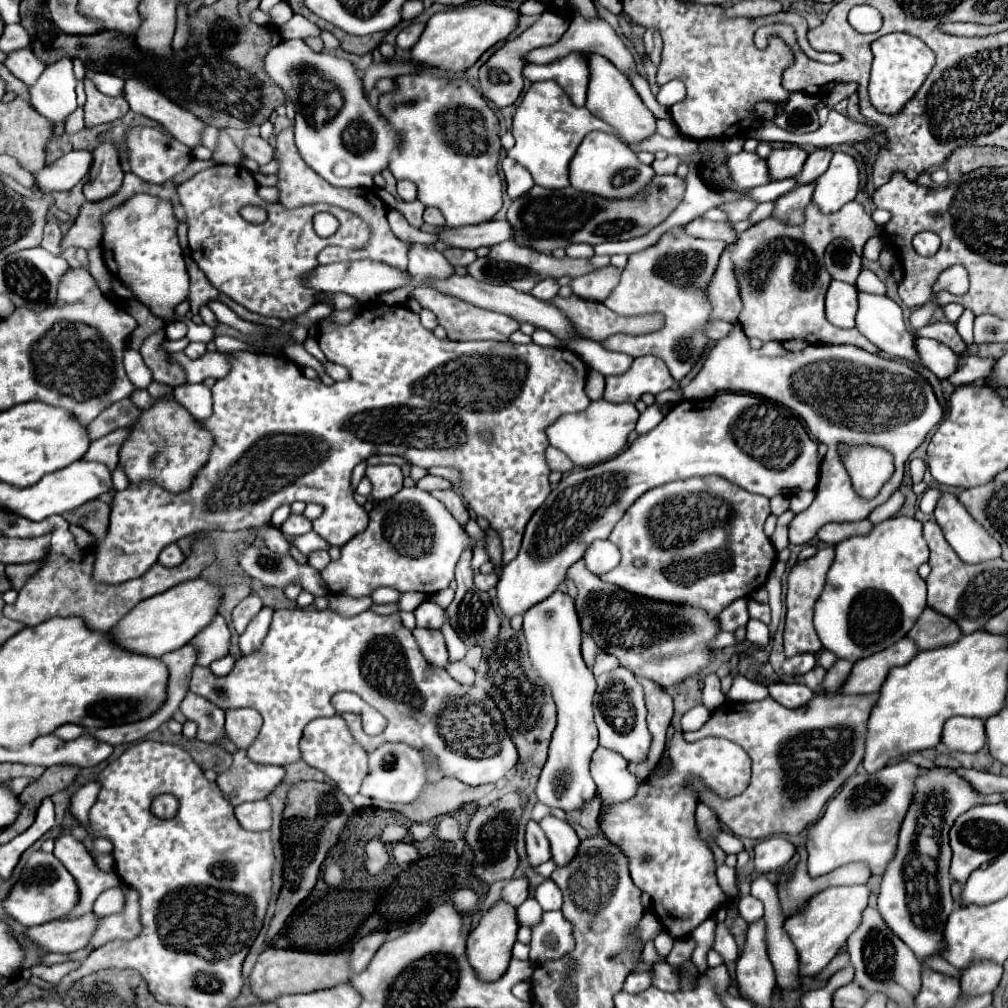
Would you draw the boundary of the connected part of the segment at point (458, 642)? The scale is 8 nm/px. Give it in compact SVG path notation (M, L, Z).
M446 615L446 621L442 626L442 633L445 638L445 642L448 649L448 655L450 655L450 663L454 663L454 661L460 661L460 659L464 659L464 655L466 655L466 645L462 643L462 639L460 639L458 633L454 631L453 627L450 625L450 619L448 615Z

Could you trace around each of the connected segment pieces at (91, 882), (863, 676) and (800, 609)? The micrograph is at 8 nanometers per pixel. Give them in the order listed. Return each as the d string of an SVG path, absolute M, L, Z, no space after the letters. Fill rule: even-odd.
M74 837L56 839L54 855L68 869L68 873L76 879L78 893L80 893L80 899L78 899L76 907L66 917L62 917L66 921L68 919L78 919L86 913L92 913L92 905L94 905L96 897L102 891L122 883L116 871L110 871L110 873L100 871L94 865L94 861L92 861L88 849L84 847L84 843L76 841Z
M908 637L890 645L888 649L874 653L854 663L846 683L838 689L840 695L868 695L878 693L888 671L896 665L908 663L918 653L918 647Z
M824 547L818 549L816 555L800 561L794 565L794 569L788 575L787 593L786 593L786 616L785 630L783 635L785 656L792 657L798 651L808 651L808 653L818 653L822 649L822 643L818 639L818 633L812 623L814 615L814 605L824 591L826 585L826 573L834 561L834 547Z

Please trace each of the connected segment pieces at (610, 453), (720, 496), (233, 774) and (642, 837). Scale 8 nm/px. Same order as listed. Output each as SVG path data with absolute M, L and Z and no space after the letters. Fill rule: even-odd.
M592 401L580 413L566 413L558 417L548 429L548 441L552 447L560 449L576 467L592 467L602 461L608 461L624 451L630 431L638 421L638 409L632 403L608 403L608 401Z
M718 475L692 477L656 487L644 493L612 529L610 541L620 549L622 559L616 569L602 573L600 579L650 599L700 605L716 617L726 605L740 597L748 597L766 583L776 561L776 549L764 533L768 515L770 501L766 497L748 493ZM634 559L644 559L644 565L640 569L634 567Z
M242 749L234 753L234 763L226 775L218 775L216 785L222 791L224 799L238 807L246 801L264 799L284 777L284 767L276 765L258 765L252 763Z
M682 733L672 735L664 757L670 761L668 771L642 781L632 799L612 803L608 813L602 815L604 823L600 829L630 857L630 877L640 891L652 897L652 911L666 933L672 939L684 939L690 937L702 921L726 907L728 901L716 881L714 857L696 835L694 811L700 803L700 793L690 783L690 777L698 775L710 791L718 793L722 799L732 799L750 783L750 757L742 747L726 739L710 737L688 743Z

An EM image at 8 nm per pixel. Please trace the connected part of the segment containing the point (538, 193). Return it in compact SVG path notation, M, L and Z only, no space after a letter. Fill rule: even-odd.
M672 175L654 177L650 189L646 189L646 197L638 201L610 201L602 197L594 197L576 191L572 187L566 189L544 189L534 185L528 193L512 201L508 209L508 223L514 229L514 241L522 243L522 247L536 249L540 253L552 253L554 249L566 249L568 243L588 243L598 245L604 241L626 241L648 233L652 227L662 223L670 211L682 201L686 189L686 181Z

